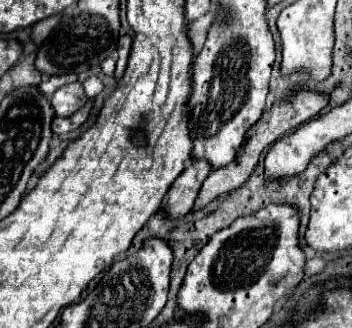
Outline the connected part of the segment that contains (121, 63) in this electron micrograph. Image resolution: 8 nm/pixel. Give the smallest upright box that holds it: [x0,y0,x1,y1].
[114,35,132,81]

